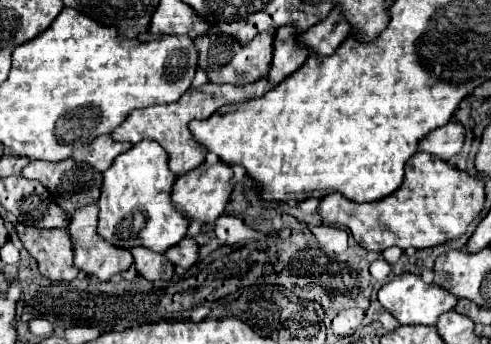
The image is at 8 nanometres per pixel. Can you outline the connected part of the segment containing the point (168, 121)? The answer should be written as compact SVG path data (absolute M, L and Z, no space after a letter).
M261 78L253 84L245 84L245 86L233 86L233 84L213 84L207 82L199 88L189 88L177 102L173 104L163 104L163 106L151 106L151 108L139 108L133 110L125 122L113 130L113 140L117 142L131 142L137 144L143 138L151 138L155 142L159 142L167 152L169 152L169 168L181 176L197 166L203 164L205 160L205 150L197 148L197 142L193 140L193 136L189 136L189 122L197 120L197 118L209 118L217 108L225 106L225 104L235 104L235 102L245 102L251 98L259 98L269 90L269 80Z

